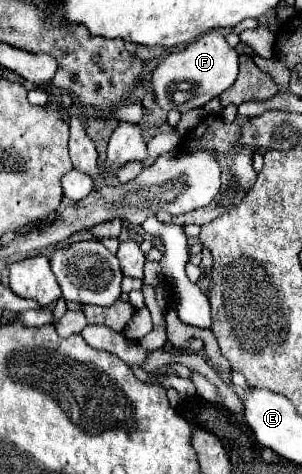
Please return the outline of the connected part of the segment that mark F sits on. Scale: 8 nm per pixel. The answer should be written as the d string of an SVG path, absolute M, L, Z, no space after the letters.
M208 32L202 38L188 44L184 50L168 54L162 64L154 70L152 86L156 92L156 102L164 110L188 112L202 108L212 98L220 96L232 86L238 76L238 52L224 40L222 32Z

